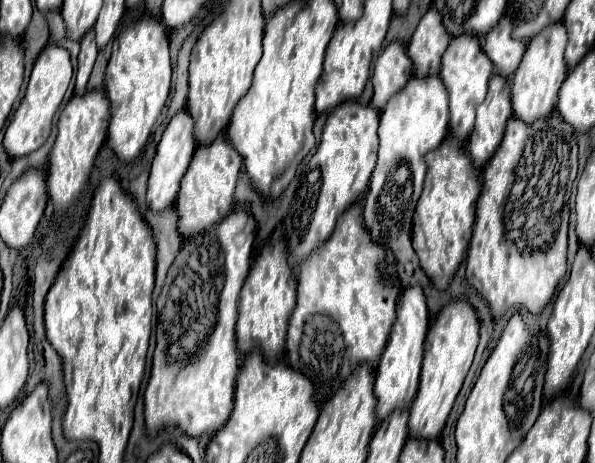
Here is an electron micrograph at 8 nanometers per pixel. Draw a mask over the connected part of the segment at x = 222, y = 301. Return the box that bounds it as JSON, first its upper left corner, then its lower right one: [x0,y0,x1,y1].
[145,206,255,436]

